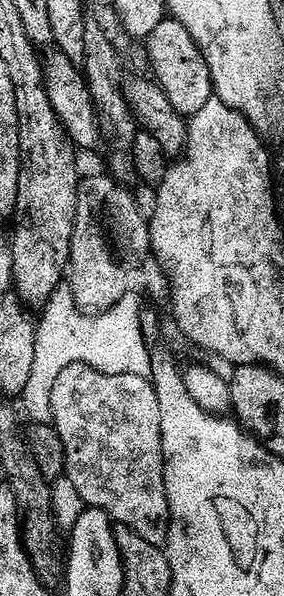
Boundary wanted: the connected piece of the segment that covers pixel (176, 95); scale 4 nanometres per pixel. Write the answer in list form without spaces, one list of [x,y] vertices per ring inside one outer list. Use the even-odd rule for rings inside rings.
[[[166,16],[150,28],[150,32],[142,39],[144,54],[148,57],[148,66],[152,69],[151,77],[160,91],[166,96],[173,109],[181,116],[190,116],[210,97],[213,97],[212,81],[200,49],[192,43],[192,38],[178,24],[176,18]]]

